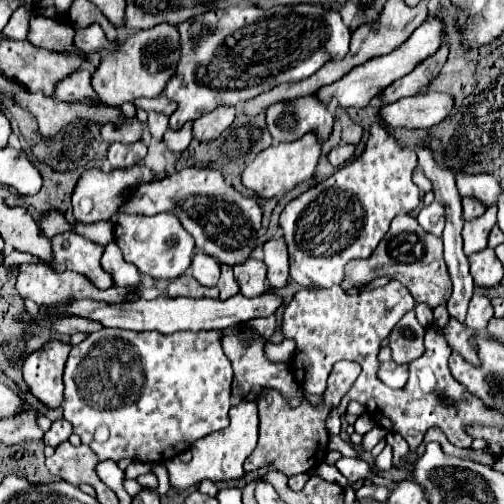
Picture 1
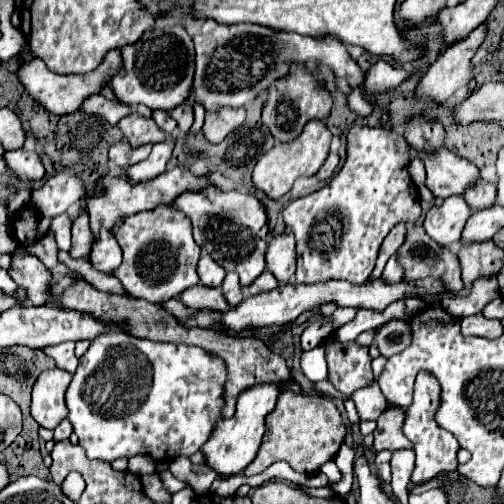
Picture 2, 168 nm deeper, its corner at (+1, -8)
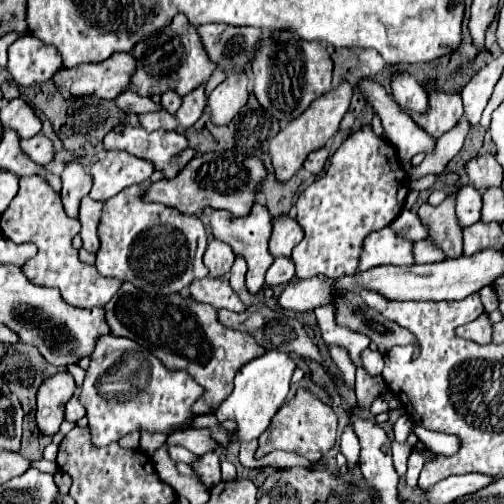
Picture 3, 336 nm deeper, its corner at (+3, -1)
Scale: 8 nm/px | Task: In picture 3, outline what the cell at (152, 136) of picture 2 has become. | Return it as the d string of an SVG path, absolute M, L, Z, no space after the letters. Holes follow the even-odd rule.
M162 109L152 111L152 113L142 113L142 115L138 115L138 121L146 131L158 131L158 129L174 131L176 125L178 125L176 117L172 117L170 113L164 113Z

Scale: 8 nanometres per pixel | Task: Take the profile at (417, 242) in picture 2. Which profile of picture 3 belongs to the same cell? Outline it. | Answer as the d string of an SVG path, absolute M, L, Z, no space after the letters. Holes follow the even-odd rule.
M452 195L446 197L438 207L432 207L428 203L420 205L418 217L428 229L426 241L434 243L450 259L462 255L462 229L456 225Z

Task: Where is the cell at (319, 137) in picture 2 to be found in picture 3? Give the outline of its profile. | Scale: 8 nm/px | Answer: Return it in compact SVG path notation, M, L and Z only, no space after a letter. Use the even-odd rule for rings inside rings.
M340 83L338 89L330 91L328 95L320 97L318 101L314 101L298 119L294 119L290 125L286 125L270 141L270 159L272 159L272 167L274 167L274 177L278 183L286 183L302 167L306 157L312 151L322 149L328 143L328 139L338 131L338 125L340 125L344 113L348 111L352 91L354 91L354 87L350 83Z

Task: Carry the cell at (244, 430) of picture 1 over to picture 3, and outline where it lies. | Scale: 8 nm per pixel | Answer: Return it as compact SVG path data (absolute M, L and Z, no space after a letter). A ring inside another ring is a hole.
M266 351L262 357L252 359L248 365L244 365L234 379L234 391L220 403L214 417L218 421L236 421L236 441L246 443L252 439L258 439L270 425L274 413L284 403L288 391L290 391L290 377L296 369L296 363L290 355L278 353L278 351Z

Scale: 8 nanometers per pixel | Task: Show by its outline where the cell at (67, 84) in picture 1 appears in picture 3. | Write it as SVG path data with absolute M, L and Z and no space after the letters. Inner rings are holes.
M132 87L124 89L116 99L114 99L116 107L124 113L148 113L148 111L156 111L160 109L160 105L152 103L150 97L140 97Z

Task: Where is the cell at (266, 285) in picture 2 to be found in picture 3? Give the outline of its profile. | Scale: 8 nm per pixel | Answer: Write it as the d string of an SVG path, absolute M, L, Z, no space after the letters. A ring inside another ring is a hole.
M276 257L270 269L266 271L266 285L284 285L294 277L294 265L288 257Z

